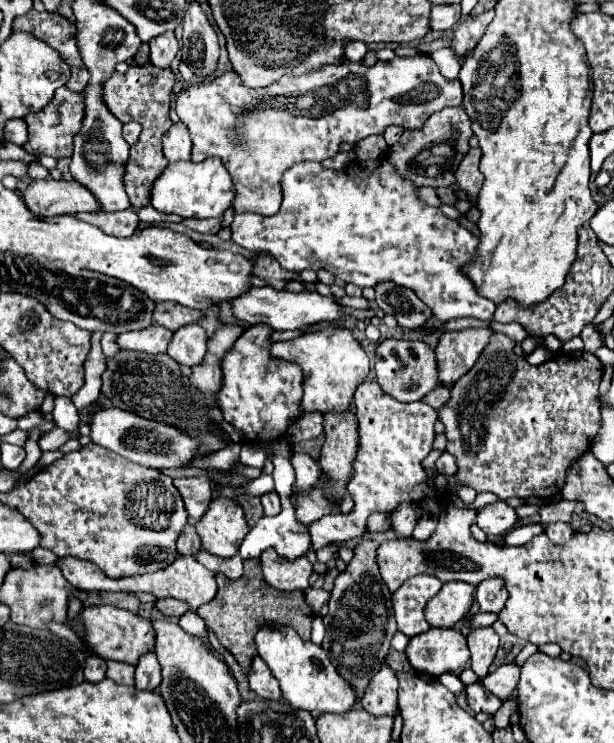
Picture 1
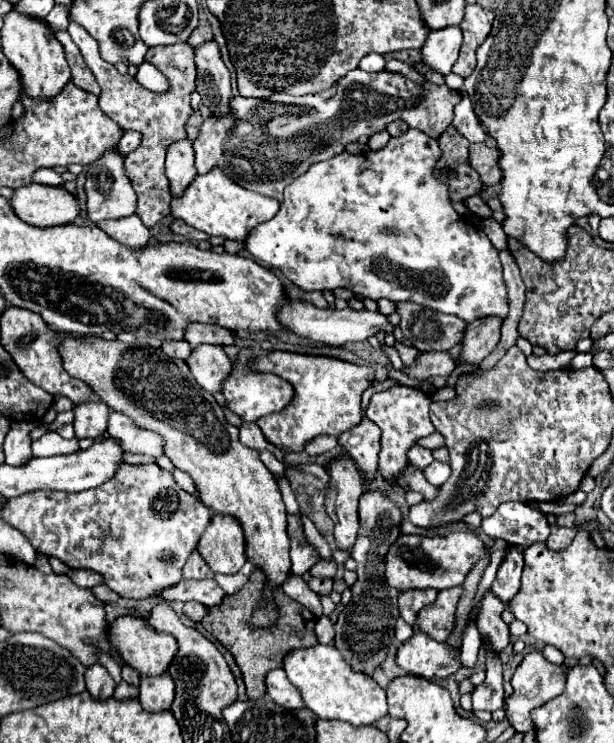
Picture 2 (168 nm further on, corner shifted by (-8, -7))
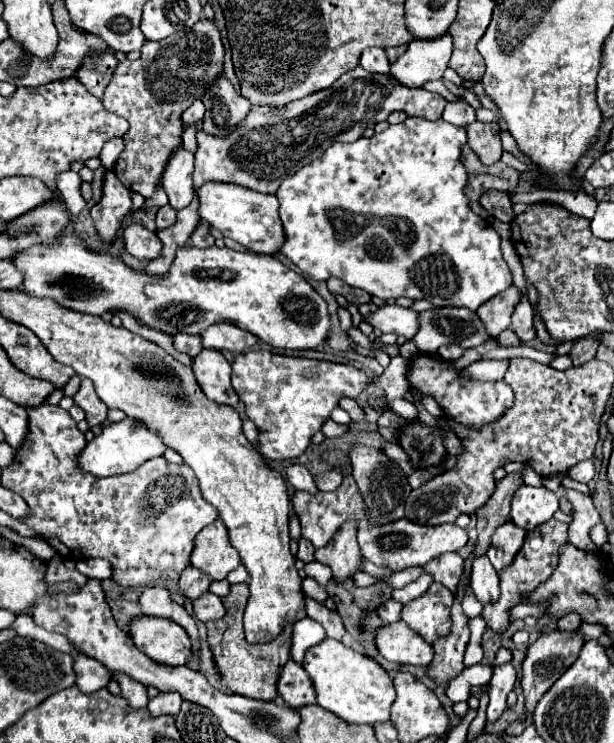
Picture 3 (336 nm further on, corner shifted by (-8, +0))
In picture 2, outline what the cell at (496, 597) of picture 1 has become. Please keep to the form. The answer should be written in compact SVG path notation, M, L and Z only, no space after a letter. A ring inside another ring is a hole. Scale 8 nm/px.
M512 546L512 552L504 556L504 564L500 564L500 572L496 572L496 580L492 582L492 592L502 600L508 602L520 590L520 574L522 574L524 558L522 552Z

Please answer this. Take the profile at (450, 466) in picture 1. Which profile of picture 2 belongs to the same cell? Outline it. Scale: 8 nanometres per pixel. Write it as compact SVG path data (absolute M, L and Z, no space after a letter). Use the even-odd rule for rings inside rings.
M432 462L430 466L426 466L426 470L424 470L424 476L426 476L426 480L432 484L432 486L442 486L446 480L448 480L448 476L450 476L450 464L444 464L444 462Z

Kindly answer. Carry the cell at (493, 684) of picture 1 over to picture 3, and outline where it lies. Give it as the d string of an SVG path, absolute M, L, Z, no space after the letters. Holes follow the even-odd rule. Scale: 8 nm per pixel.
M550 631L540 635L532 645L528 645L526 649L526 657L522 661L522 693L524 693L524 705L526 705L526 713L532 713L536 703L540 701L540 697L554 685L554 681L558 681L558 677L566 671L566 659L568 659L568 667L576 661L580 647L584 645L584 641L580 641L578 633L558 633L558 631Z

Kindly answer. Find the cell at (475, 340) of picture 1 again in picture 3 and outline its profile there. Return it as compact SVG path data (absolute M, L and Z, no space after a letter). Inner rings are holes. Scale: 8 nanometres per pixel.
M512 285L512 289L506 289L504 293L500 293L500 297L492 297L492 301L480 305L476 315L480 317L480 321L486 327L486 333L492 339L510 327L510 315L518 301L520 301L520 293Z

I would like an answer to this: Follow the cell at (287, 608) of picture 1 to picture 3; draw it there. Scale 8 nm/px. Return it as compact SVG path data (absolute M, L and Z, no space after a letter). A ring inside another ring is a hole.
M232 585L230 593L222 597L226 617L220 621L208 621L208 643L214 653L214 661L222 673L222 683L238 695L260 699L260 701L272 701L276 699L276 681L278 681L278 671L280 667L290 659L290 649L292 649L292 625L284 627L284 633L266 645L250 645L244 639L242 631L242 613L248 601L248 585ZM220 625L220 627L218 627Z

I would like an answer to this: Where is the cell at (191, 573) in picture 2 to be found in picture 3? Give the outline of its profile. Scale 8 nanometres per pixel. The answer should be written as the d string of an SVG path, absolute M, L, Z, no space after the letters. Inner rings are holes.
M188 565L182 575L180 575L180 591L188 597L188 599L196 599L200 597L202 593L208 591L208 585L210 585L210 577L206 573L202 573L200 569L194 569L192 565Z

